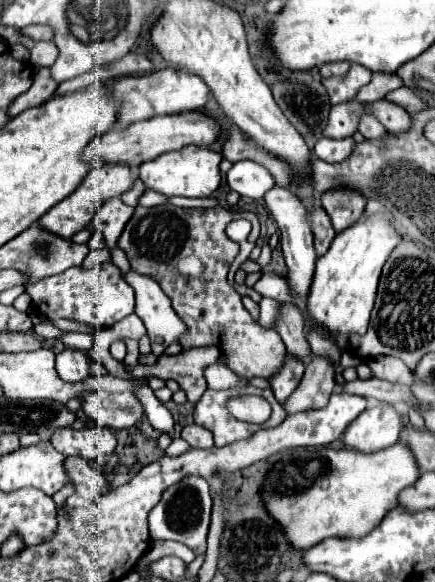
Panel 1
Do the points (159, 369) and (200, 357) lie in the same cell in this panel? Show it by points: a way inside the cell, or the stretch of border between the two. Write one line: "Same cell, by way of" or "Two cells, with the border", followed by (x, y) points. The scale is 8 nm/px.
Same cell, by way of (182, 368)

